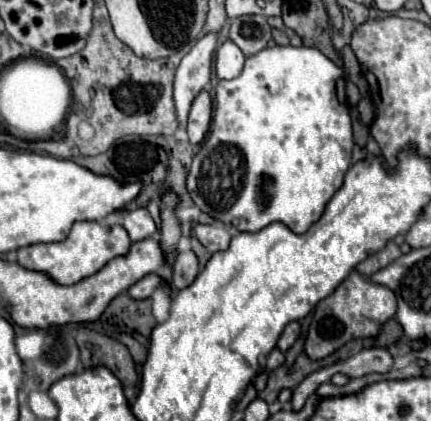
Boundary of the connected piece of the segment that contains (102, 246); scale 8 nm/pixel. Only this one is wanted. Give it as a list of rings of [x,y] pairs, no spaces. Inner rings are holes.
[[[78,221],[78,223],[74,223],[66,241],[20,247],[18,249],[18,265],[22,265],[24,269],[30,269],[30,271],[40,271],[60,285],[74,285],[80,279],[90,277],[96,271],[100,271],[108,261],[128,255],[130,245],[132,245],[132,241],[128,237],[128,231],[122,225],[102,227],[98,223]]]

